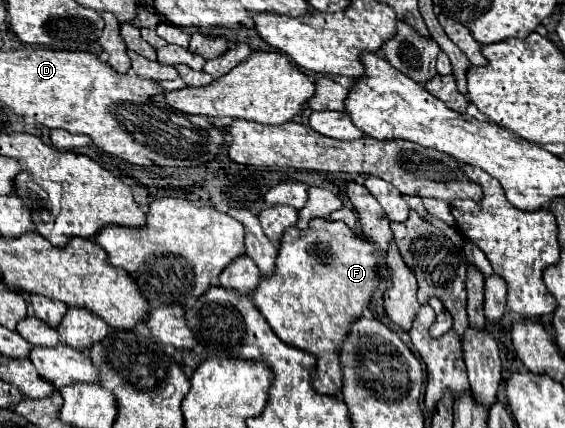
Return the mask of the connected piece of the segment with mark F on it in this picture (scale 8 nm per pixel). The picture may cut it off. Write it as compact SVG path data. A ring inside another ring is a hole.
M315 218L307 230L291 228L291 236L287 236L281 244L277 256L277 270L271 278L261 278L257 290L251 300L259 308L259 312L267 318L273 332L289 346L311 352L317 356L317 374L313 378L313 386L319 394L335 396L341 390L341 366L335 364L335 350L341 350L343 340L351 332L351 324L363 316L369 308L373 292L379 286L379 266L381 258L377 256L375 244L357 236L343 222Z

